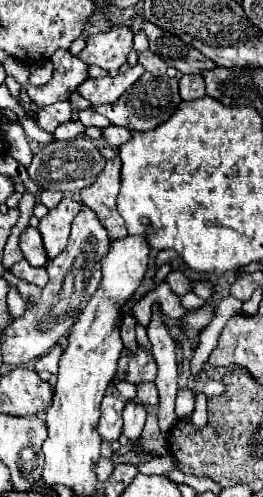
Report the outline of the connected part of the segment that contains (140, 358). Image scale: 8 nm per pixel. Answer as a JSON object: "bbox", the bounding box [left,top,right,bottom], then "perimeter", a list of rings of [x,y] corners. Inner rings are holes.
{"bbox":[116,347,156,385],"perimeter":[[[142,347],[136,351],[134,357],[128,357],[126,353],[122,353],[122,359],[118,361],[116,379],[128,379],[134,385],[140,381],[154,381],[156,363],[154,363],[152,355],[148,355]]]}

